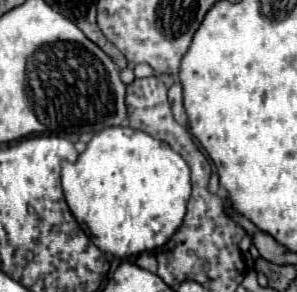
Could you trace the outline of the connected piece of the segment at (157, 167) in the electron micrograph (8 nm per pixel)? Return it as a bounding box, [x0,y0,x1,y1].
[62,126,190,258]

